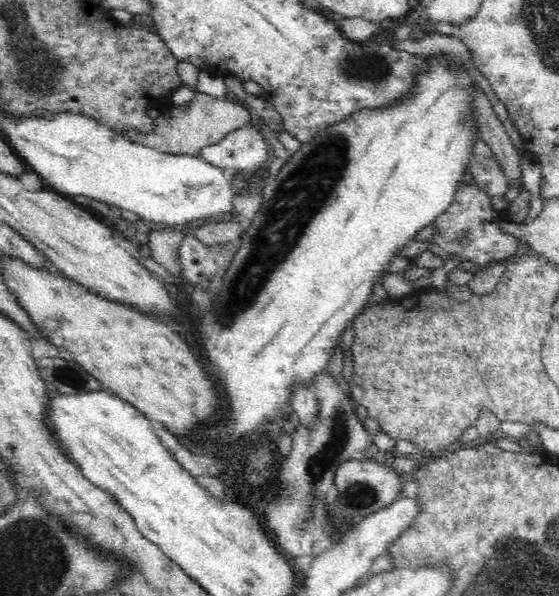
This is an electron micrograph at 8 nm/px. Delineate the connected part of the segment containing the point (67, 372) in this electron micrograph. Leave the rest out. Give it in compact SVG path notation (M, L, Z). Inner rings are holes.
M53 353L37 361L41 377L57 392L80 396L90 390L101 390L102 384L74 361L64 360Z

